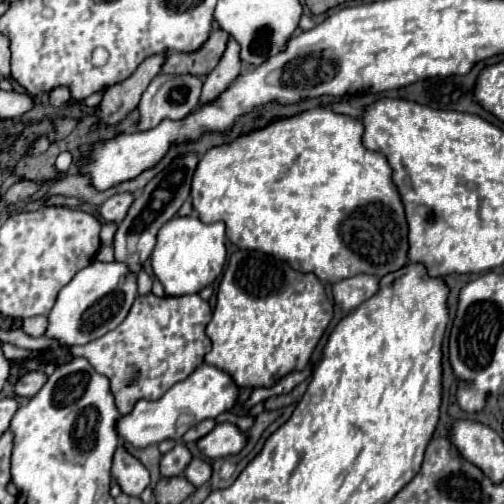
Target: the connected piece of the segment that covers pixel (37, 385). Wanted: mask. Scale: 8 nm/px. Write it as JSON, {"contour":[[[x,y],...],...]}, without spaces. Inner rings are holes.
{"contour":[[[31,371],[25,373],[17,383],[15,383],[15,395],[17,397],[33,397],[47,381],[47,375],[43,371]]]}

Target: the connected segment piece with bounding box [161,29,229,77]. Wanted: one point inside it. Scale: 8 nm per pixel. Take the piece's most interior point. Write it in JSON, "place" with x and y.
{"place":[202,62]}

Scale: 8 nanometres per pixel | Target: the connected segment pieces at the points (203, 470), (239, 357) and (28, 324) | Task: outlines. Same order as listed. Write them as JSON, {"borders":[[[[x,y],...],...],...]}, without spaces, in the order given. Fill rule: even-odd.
{"borders":[[[[193,457],[191,463],[185,467],[183,475],[187,481],[191,481],[195,487],[199,487],[211,477],[211,465],[199,457]]],[[[235,251],[225,267],[213,319],[207,325],[213,347],[205,355],[205,363],[229,373],[237,387],[273,387],[285,375],[307,367],[309,357],[331,319],[333,305],[313,273],[299,273],[289,263],[259,251]]],[[[37,315],[37,317],[29,317],[29,319],[23,319],[23,331],[31,337],[41,337],[45,335],[45,329],[49,325],[49,319],[47,315]]]]}

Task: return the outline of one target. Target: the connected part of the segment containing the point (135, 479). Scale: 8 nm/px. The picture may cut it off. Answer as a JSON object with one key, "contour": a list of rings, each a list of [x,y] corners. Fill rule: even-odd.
{"contour":[[[117,447],[113,457],[113,475],[125,495],[139,497],[145,487],[149,487],[149,471],[129,455],[123,447]]]}

